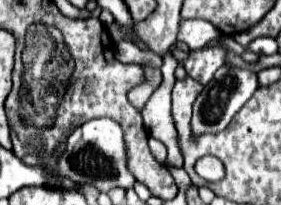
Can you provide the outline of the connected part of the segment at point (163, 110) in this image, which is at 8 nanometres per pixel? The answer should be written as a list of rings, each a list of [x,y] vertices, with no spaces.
[[[172,55],[164,57],[164,63],[162,63],[164,79],[162,79],[160,87],[152,93],[152,97],[146,101],[146,105],[142,109],[142,119],[144,119],[144,127],[146,127],[148,135],[154,139],[160,139],[166,145],[170,165],[182,167],[182,151],[178,145],[176,127],[172,121],[172,113],[170,113],[170,91],[176,83],[176,77],[174,77],[176,65],[178,65],[178,61]]]

